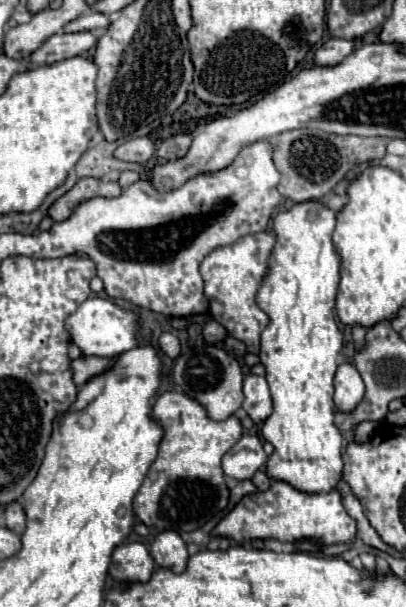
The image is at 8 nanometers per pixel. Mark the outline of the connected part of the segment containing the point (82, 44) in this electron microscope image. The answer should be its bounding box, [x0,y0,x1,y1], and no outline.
[30,32,96,66]

